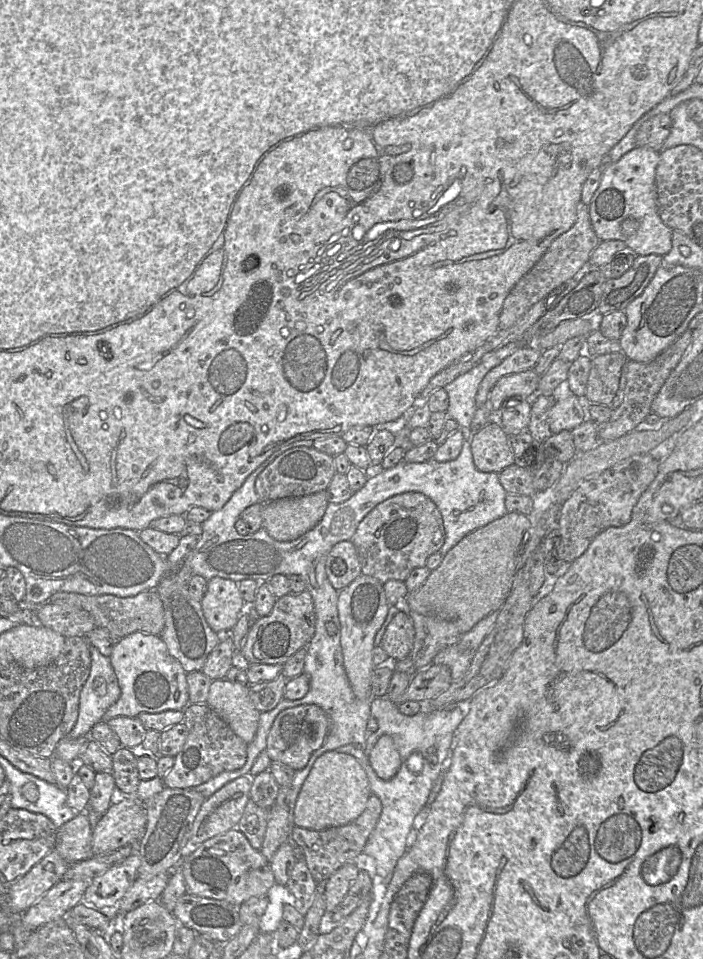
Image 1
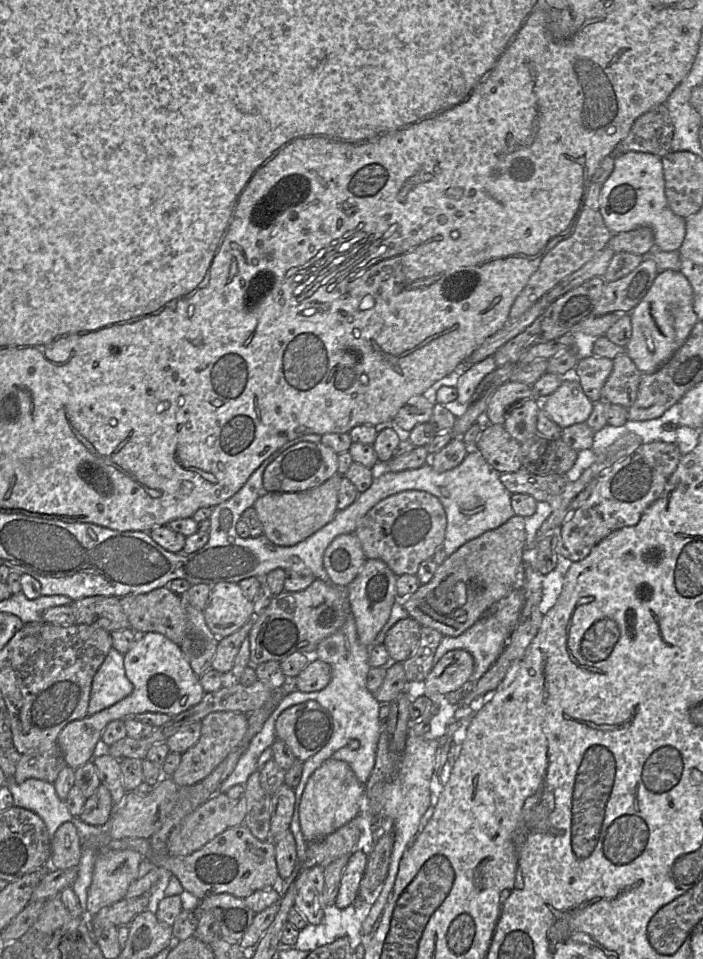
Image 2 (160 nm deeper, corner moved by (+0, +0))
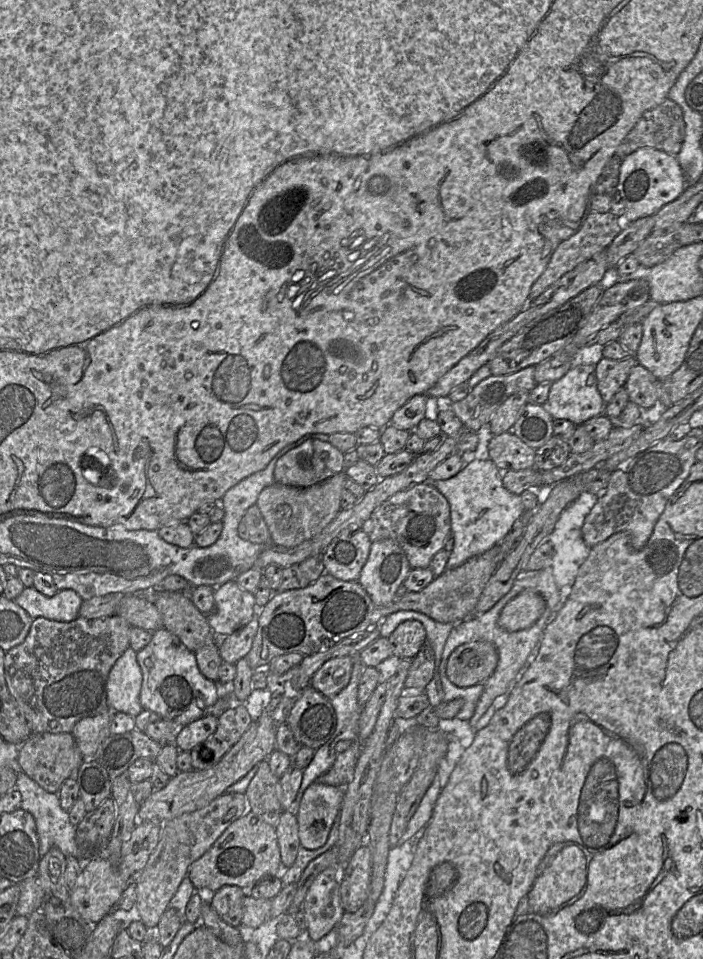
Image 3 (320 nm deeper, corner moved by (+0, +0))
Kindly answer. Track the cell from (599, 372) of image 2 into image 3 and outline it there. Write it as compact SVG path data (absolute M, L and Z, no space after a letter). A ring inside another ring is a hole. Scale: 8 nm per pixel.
M630 355L621 360L602 358L595 365L597 388L605 404L624 386L631 369L637 364L635 356Z

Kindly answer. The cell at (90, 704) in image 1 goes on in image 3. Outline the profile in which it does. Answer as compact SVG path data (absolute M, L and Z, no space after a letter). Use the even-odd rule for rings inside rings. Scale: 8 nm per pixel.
M128 648L113 665L107 682L107 702L113 712L124 712L136 717L144 709L140 703L143 681L137 662L137 652Z

